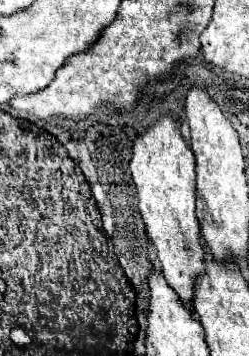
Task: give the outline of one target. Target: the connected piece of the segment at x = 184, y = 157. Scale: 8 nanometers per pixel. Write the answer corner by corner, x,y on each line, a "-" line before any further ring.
169,115
161,117
151,129
145,131
145,135
135,139
129,169
131,169
135,187
137,187
139,211
145,221
145,231
157,249
159,263
163,265
163,277
181,297
183,305
191,307
193,297
195,297
195,283
205,271
203,267
205,265
205,253
203,253
205,243
201,239
201,227
195,217
195,157
193,157
193,151
187,147
177,123

